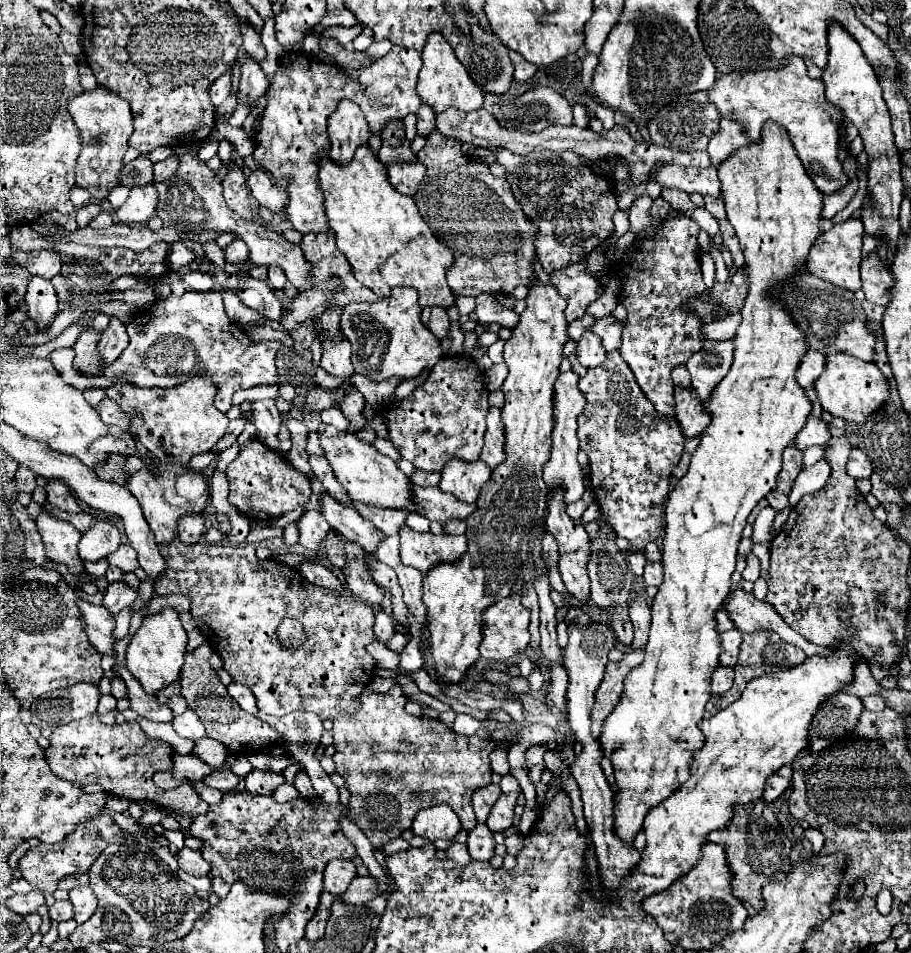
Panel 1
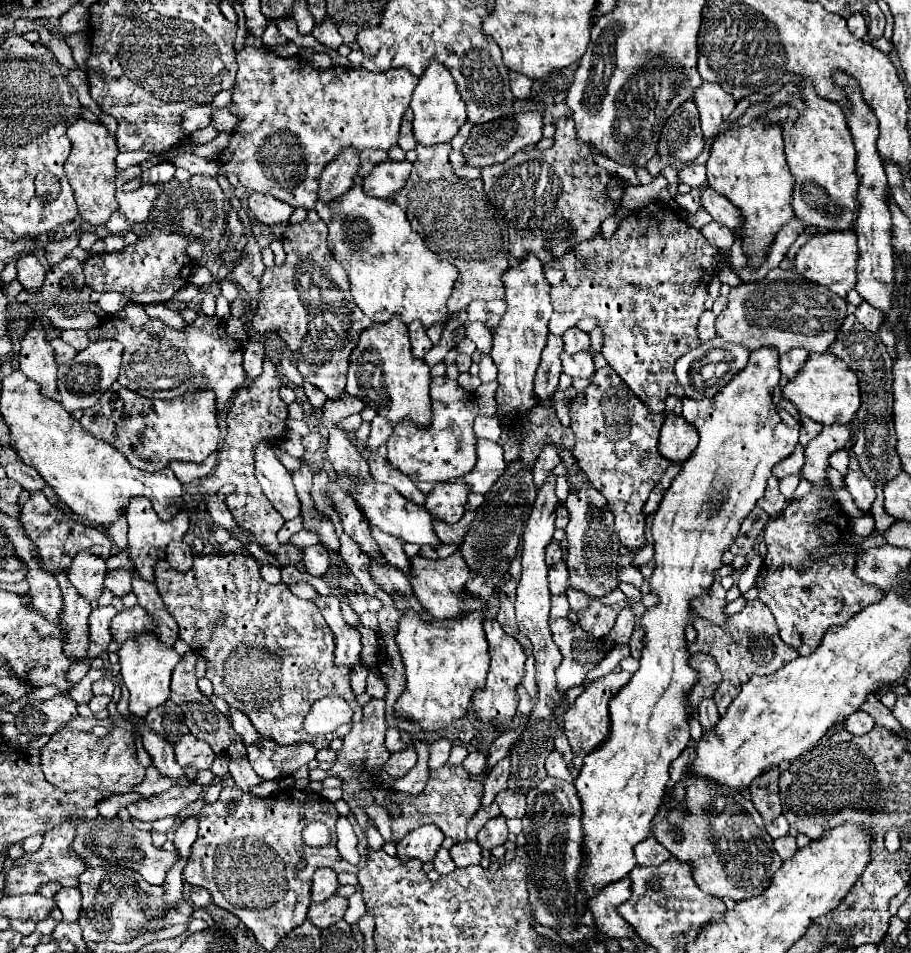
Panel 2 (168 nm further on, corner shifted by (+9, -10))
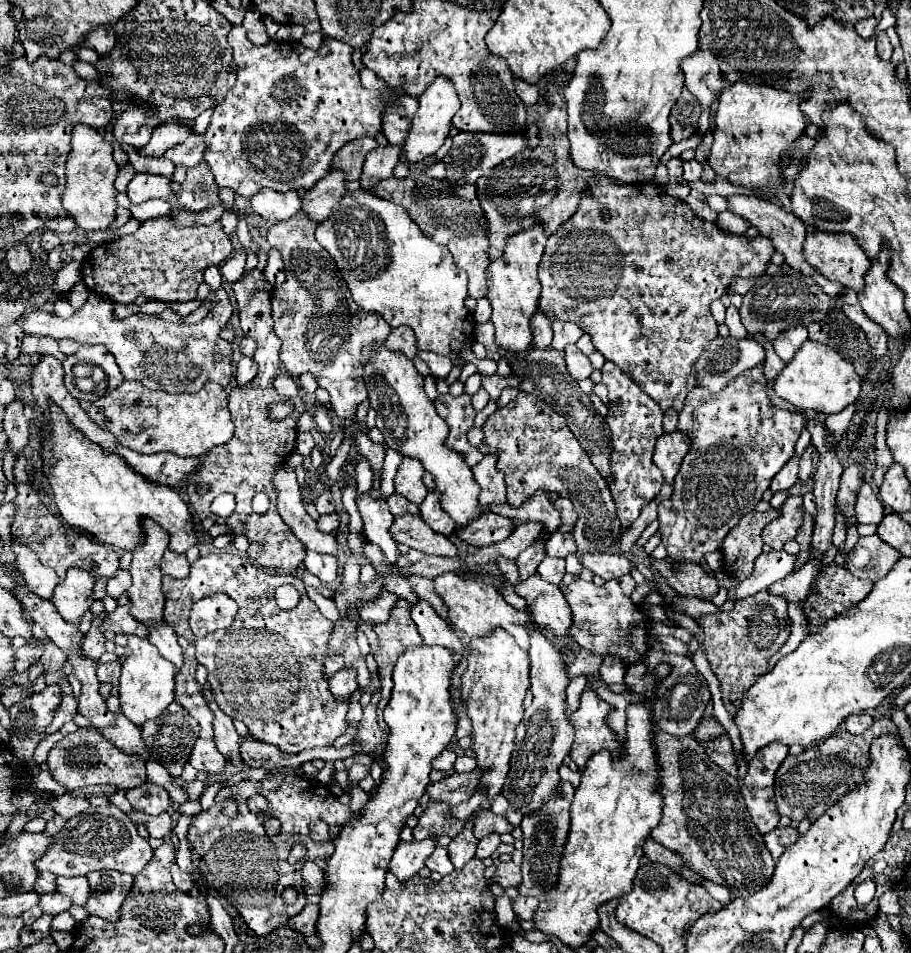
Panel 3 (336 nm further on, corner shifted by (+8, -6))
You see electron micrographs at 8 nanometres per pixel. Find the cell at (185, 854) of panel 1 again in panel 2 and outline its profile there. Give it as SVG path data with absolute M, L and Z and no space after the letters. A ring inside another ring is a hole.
M98 815L96 819L80 823L76 827L76 837L74 837L70 849L82 859L82 863L86 867L132 869L132 871L140 873L144 881L148 881L152 885L162 885L162 879L166 877L170 863L174 863L174 853L154 847L152 839L150 839L150 835L146 835L146 831L136 829L132 823L124 823L118 817L106 819L106 817Z

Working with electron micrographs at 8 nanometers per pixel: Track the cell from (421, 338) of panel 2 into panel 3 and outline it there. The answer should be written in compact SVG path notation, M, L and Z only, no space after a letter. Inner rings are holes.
M401 325L401 327L397 327L397 329L391 329L391 333L389 333L389 337L387 337L387 347L391 349L391 351L401 351L401 353L405 353L409 359L413 359L413 357L417 357L417 347L415 347L415 333L413 333L413 329L411 327L405 327L405 325Z

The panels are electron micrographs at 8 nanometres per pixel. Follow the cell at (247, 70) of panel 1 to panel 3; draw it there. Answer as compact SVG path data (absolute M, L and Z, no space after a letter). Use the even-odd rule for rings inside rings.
M191 133L191 137L187 141L183 141L181 145L175 145L171 149L165 151L163 157L171 159L175 165L185 165L185 167L193 167L199 161L203 161L207 151L207 143L203 139L203 133Z

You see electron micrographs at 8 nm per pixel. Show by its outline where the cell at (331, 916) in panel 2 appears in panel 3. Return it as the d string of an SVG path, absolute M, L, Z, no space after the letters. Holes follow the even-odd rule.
M305 905L301 913L297 913L293 919L289 919L289 927L295 927L303 935L315 935L315 923L319 919L319 905Z

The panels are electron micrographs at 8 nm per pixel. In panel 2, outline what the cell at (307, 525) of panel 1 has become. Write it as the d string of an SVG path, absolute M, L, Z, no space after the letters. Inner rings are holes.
M312 545L312 547L306 547L304 549L304 565L306 565L306 571L314 577L322 577L332 561L330 561L330 553L326 553L326 547L324 545Z

